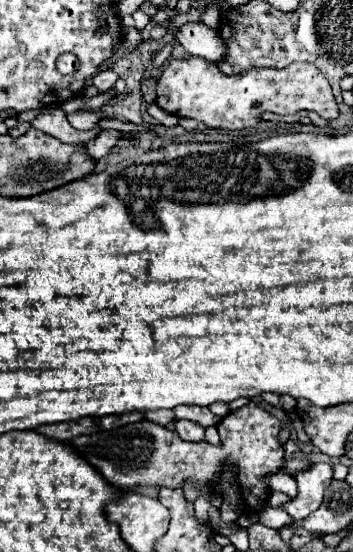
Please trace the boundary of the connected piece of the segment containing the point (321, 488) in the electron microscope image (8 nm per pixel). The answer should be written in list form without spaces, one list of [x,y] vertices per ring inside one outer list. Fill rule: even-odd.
[[[314,464],[310,470],[296,474],[298,494],[282,506],[296,522],[308,518],[316,508],[320,508],[324,492],[332,482],[332,464]]]

